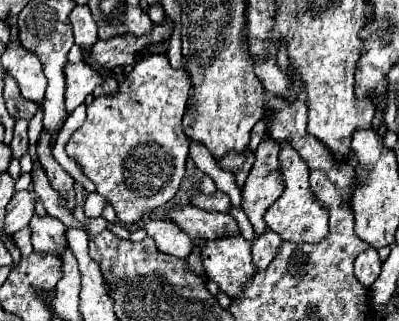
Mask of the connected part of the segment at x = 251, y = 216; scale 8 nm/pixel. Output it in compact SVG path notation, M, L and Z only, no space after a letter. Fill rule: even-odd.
M266 128L266 138L260 142L256 150L256 162L242 188L242 206L240 206L246 212L256 238L258 234L266 232L266 224L262 220L264 212L280 198L284 190L278 154L280 154L280 144L276 144L270 138L270 128Z

